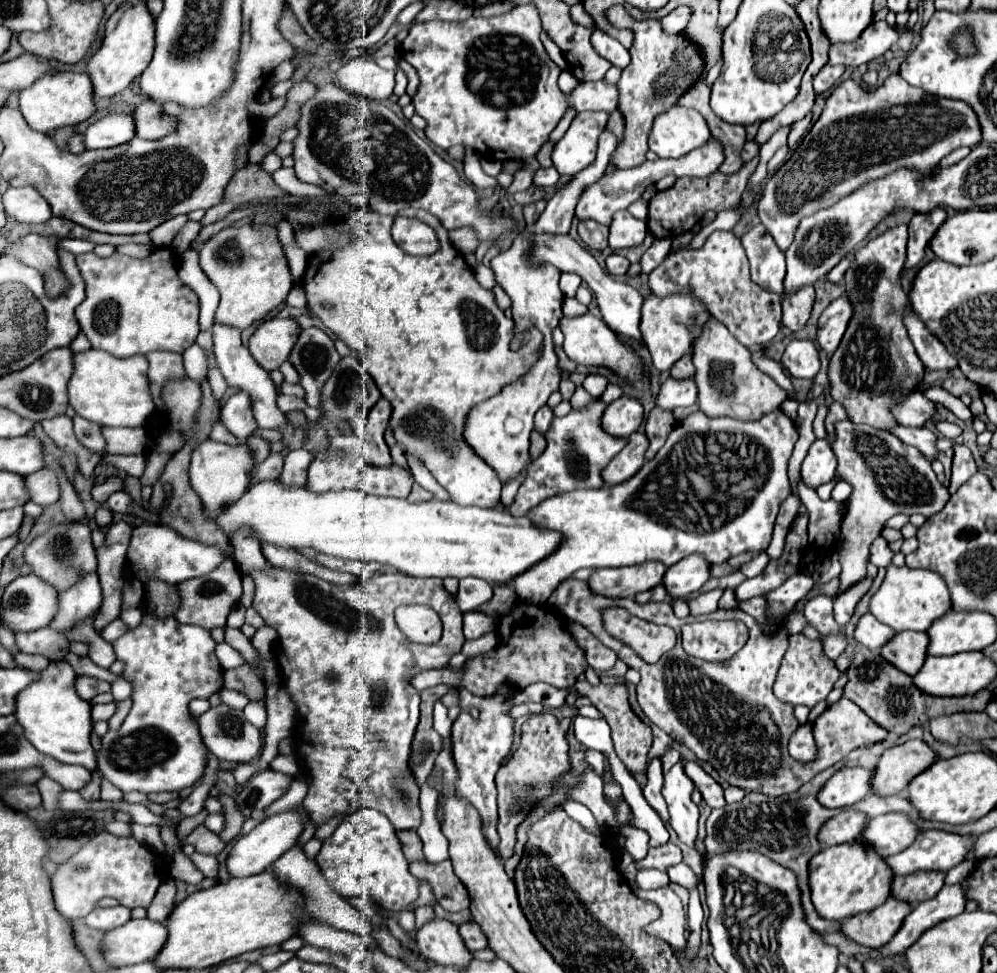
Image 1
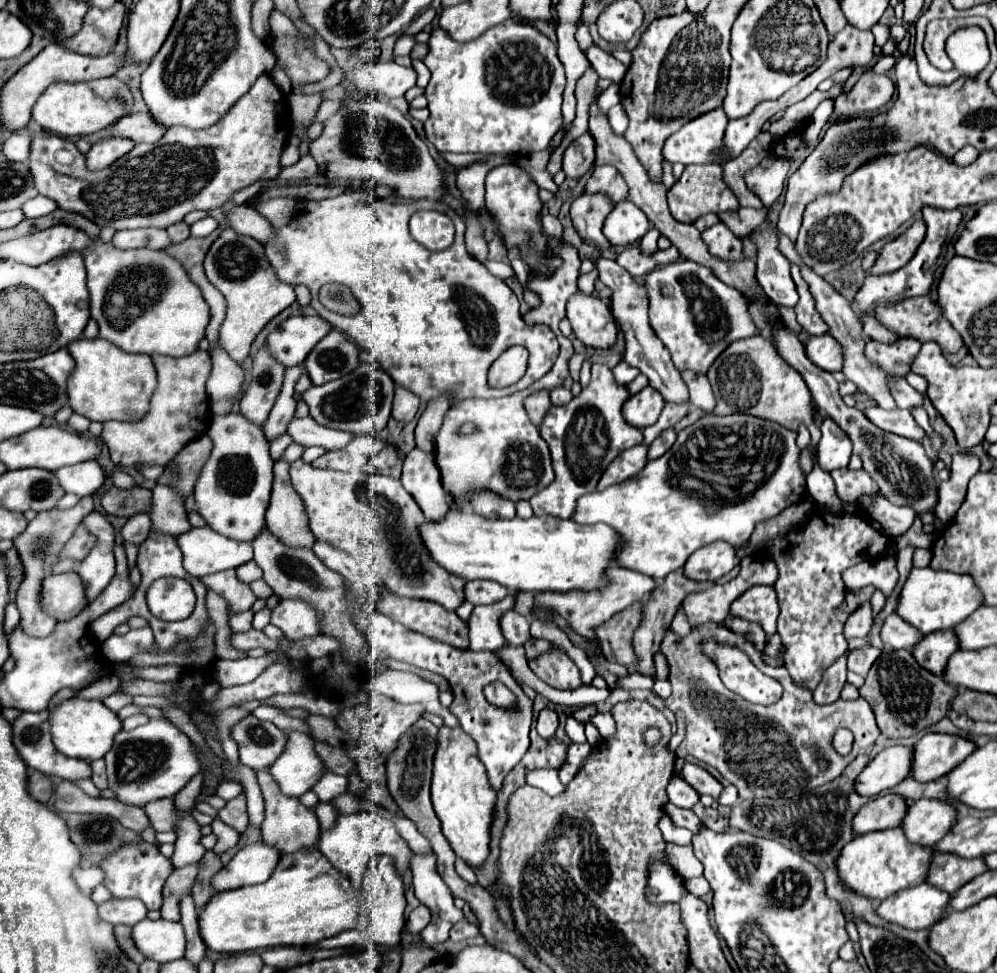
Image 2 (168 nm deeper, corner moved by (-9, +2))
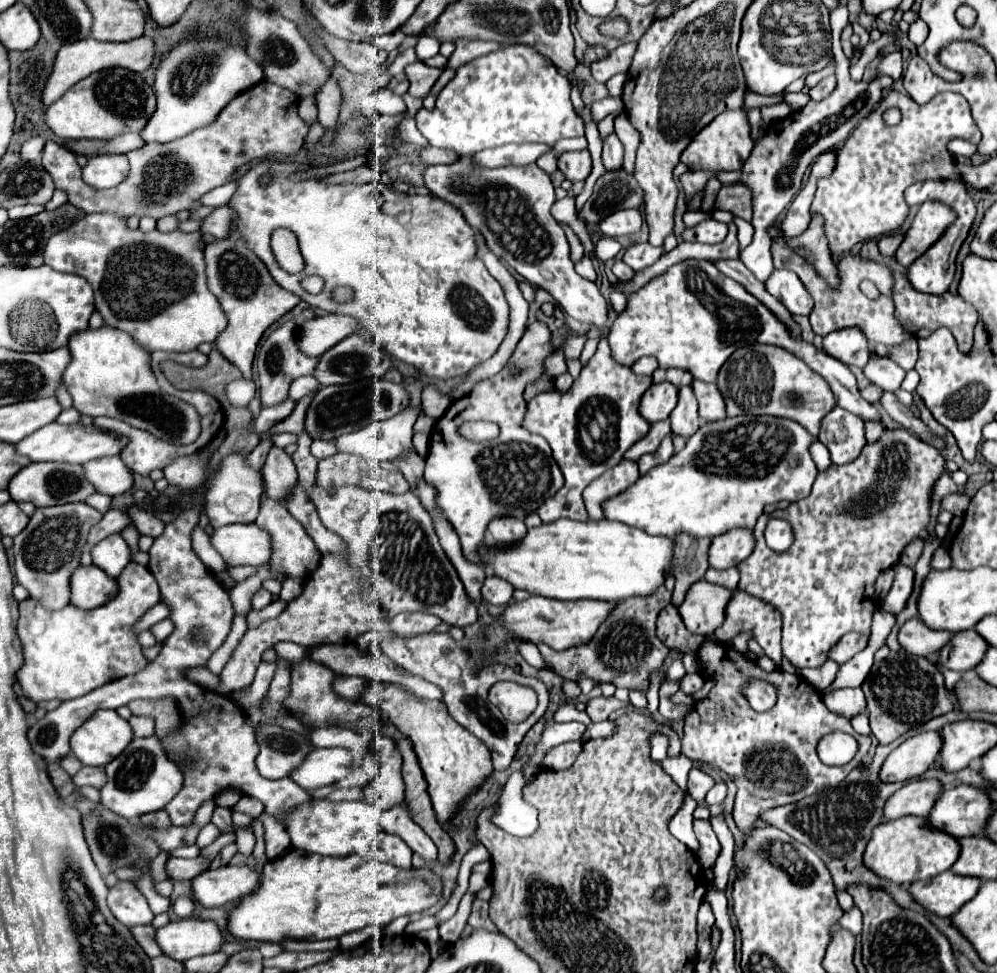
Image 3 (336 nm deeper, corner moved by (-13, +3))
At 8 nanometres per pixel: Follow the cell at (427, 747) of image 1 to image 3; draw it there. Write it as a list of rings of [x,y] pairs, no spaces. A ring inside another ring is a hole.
[[[388,725],[384,729],[386,737],[394,737],[398,743],[398,749],[404,755],[404,767],[402,767],[402,775],[404,775],[404,783],[406,783],[406,803],[410,807],[412,819],[430,835],[430,839],[436,843],[438,847],[438,859],[440,863],[450,861],[450,855],[454,853],[454,843],[452,839],[442,831],[442,827],[436,821],[434,809],[432,809],[432,801],[430,795],[426,791],[426,781],[422,775],[422,769],[418,765],[416,753],[412,751],[410,741],[394,727]]]

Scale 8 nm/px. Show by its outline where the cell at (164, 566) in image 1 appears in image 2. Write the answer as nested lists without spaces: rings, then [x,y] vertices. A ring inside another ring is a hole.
[[[190,528],[176,536],[184,554],[184,568],[190,576],[202,578],[220,570],[238,568],[252,560],[252,544],[230,540],[212,528]]]

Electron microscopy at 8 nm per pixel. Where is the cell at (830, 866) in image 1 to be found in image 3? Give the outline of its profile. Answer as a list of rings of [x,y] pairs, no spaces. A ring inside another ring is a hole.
[[[906,815],[902,819],[884,821],[872,831],[872,839],[864,851],[864,863],[880,877],[894,883],[914,883],[920,879],[932,879],[942,871],[948,871],[958,861],[958,839],[950,837],[946,831],[938,831],[918,819],[916,815]]]

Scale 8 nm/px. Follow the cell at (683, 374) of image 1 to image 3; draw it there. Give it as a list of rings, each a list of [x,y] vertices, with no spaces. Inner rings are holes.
[[[694,381],[694,395],[698,399],[700,405],[700,419],[704,423],[712,423],[712,421],[720,421],[726,419],[726,405],[724,399],[716,387],[716,383],[702,383],[702,381]]]

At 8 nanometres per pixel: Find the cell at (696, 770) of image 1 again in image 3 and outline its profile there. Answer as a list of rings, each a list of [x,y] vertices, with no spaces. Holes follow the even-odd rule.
[[[698,767],[690,769],[690,773],[688,773],[688,793],[690,793],[690,797],[694,801],[702,803],[704,797],[706,797],[706,793],[708,793],[708,789],[712,785],[714,785],[714,779],[708,773],[700,771]]]

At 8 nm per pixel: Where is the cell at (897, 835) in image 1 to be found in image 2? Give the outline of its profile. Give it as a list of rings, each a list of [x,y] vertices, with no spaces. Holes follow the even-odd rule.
[[[914,800],[908,804],[908,812],[902,818],[900,828],[904,830],[910,844],[932,846],[938,842],[950,826],[956,822],[956,810],[944,800]]]

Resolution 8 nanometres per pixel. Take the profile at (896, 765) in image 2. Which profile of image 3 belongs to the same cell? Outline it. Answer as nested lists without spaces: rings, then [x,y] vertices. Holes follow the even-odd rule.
[[[926,731],[906,739],[882,765],[880,779],[884,781],[906,781],[912,777],[920,777],[926,769],[930,769],[938,753],[942,749],[940,731]]]

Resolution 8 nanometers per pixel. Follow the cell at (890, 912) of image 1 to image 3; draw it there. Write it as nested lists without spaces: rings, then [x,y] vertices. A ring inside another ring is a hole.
[[[946,871],[934,879],[912,883],[910,893],[938,917],[952,917],[964,903],[974,899],[980,883],[980,879],[962,879],[962,875]]]

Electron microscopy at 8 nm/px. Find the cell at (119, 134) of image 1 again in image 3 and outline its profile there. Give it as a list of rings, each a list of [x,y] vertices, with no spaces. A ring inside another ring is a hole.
[[[98,155],[90,157],[82,171],[86,185],[94,189],[110,189],[126,179],[130,167],[126,155]]]

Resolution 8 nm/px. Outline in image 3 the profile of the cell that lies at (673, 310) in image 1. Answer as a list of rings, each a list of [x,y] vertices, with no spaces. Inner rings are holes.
[[[688,259],[672,265],[664,275],[652,279],[646,287],[628,297],[626,311],[612,323],[608,333],[612,355],[622,365],[632,365],[644,355],[658,359],[660,367],[680,367],[692,373],[694,379],[714,383],[724,361],[738,349],[754,343],[776,345],[788,349],[802,359],[812,371],[822,375],[832,387],[838,405],[864,421],[880,421],[876,405],[862,399],[856,377],[850,369],[814,347],[812,343],[798,339],[790,329],[764,307],[754,295],[750,295],[740,283],[724,277],[712,261]]]

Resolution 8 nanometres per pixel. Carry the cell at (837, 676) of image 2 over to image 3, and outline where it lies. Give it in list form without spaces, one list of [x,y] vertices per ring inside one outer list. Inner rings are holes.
[[[838,689],[834,693],[824,695],[822,699],[830,711],[836,711],[838,715],[844,715],[846,719],[852,719],[866,711],[864,693],[860,689]]]

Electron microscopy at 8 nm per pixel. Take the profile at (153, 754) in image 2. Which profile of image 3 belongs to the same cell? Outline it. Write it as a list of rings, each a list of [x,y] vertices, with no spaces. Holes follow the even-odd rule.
[[[156,735],[132,739],[120,757],[106,765],[106,773],[108,783],[100,789],[100,803],[124,819],[138,819],[144,813],[164,809],[164,805],[182,789],[184,783],[182,771],[178,771],[178,767],[162,751],[160,739]]]

